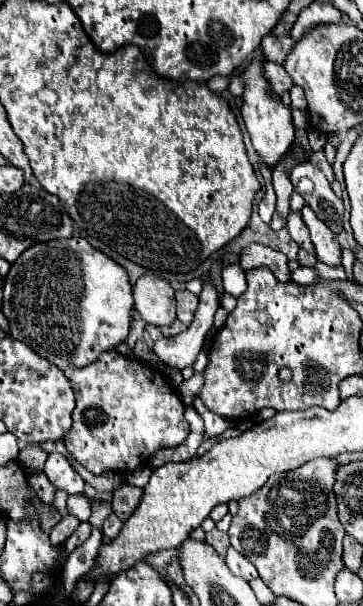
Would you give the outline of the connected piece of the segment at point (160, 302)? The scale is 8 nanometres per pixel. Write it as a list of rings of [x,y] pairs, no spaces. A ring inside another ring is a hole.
[[[140,276],[134,284],[134,306],[152,326],[168,326],[176,318],[174,288],[158,276]]]

